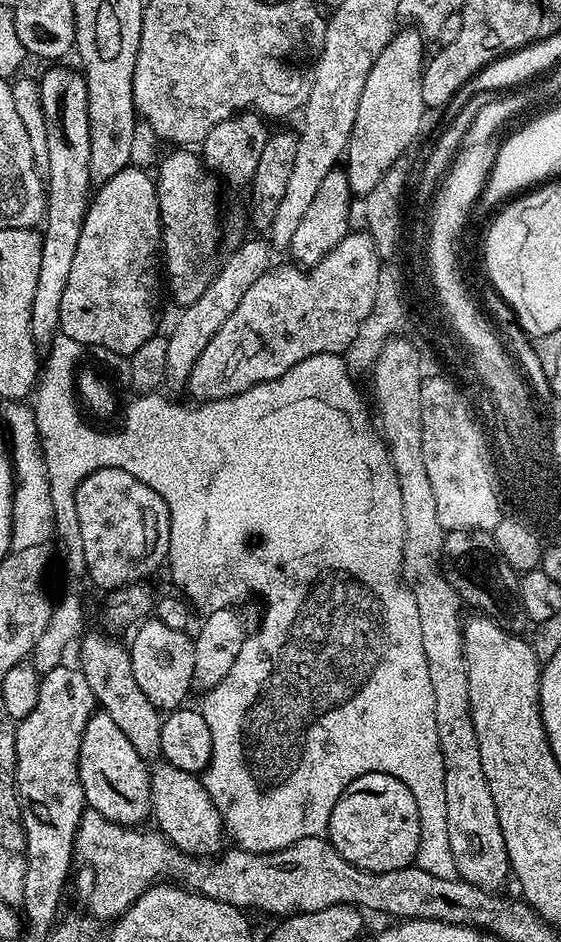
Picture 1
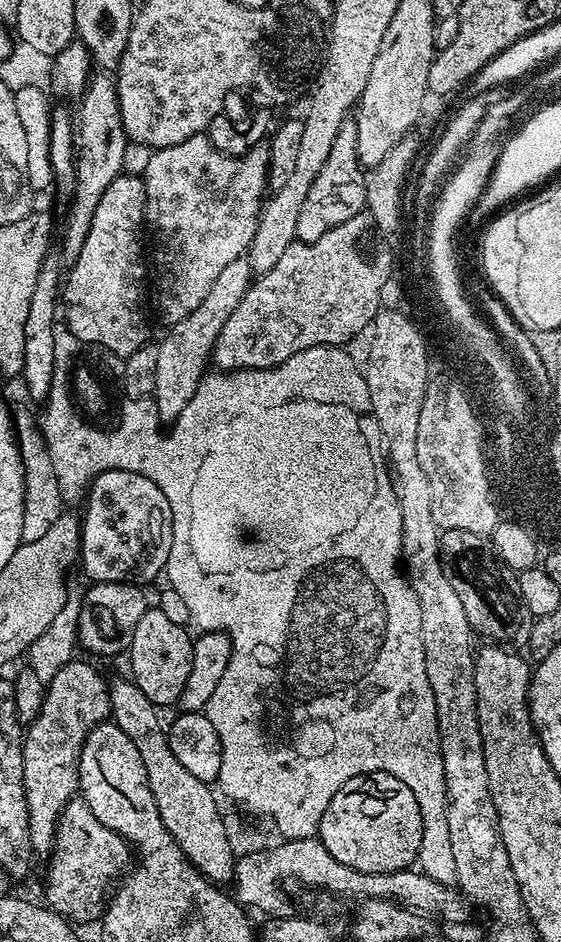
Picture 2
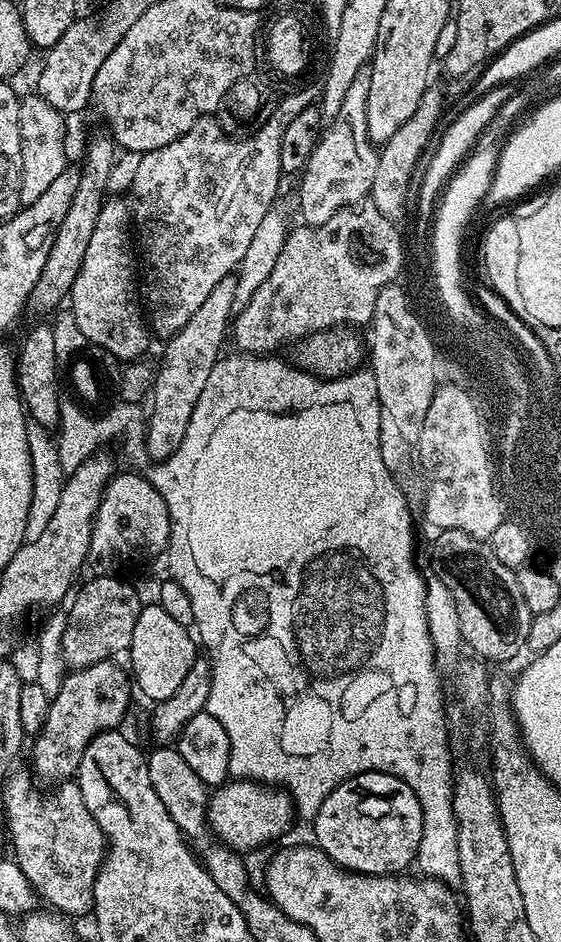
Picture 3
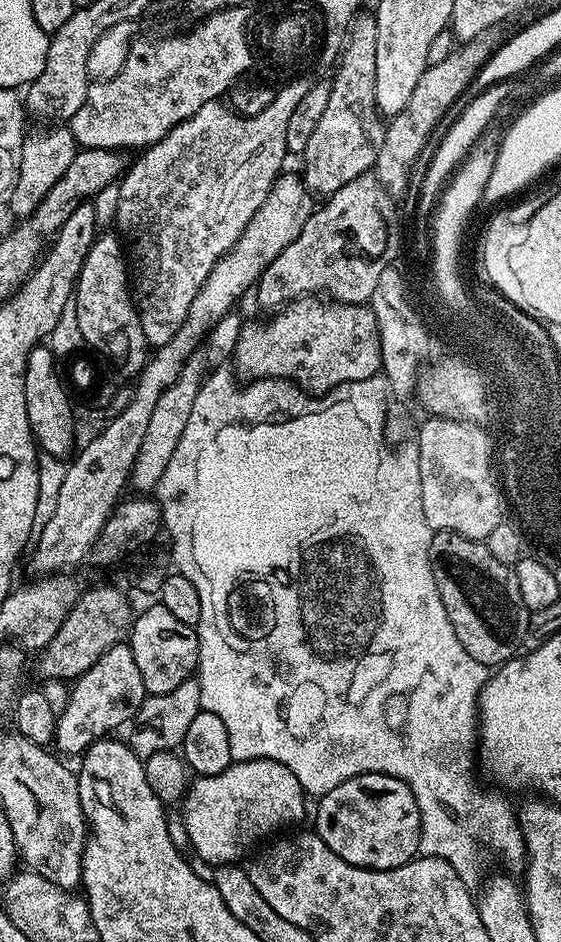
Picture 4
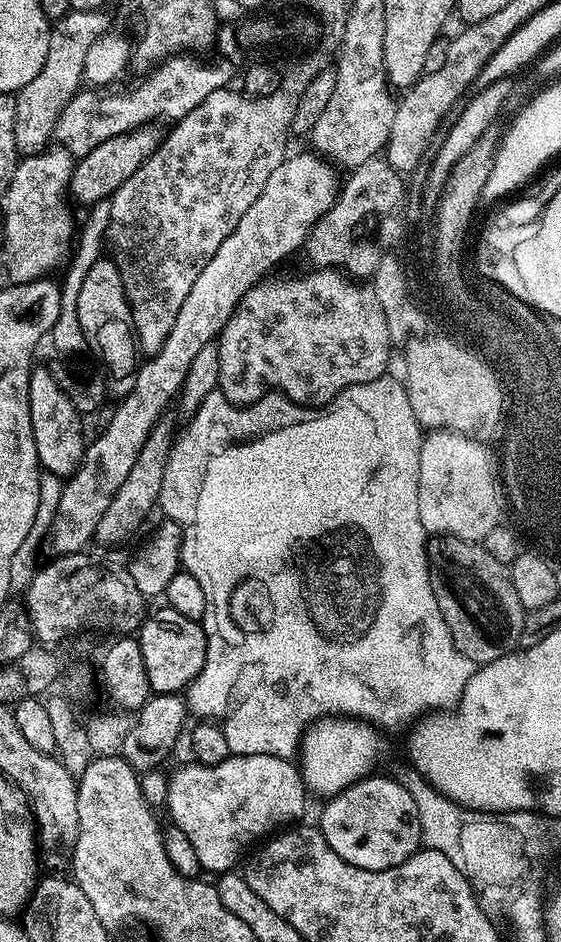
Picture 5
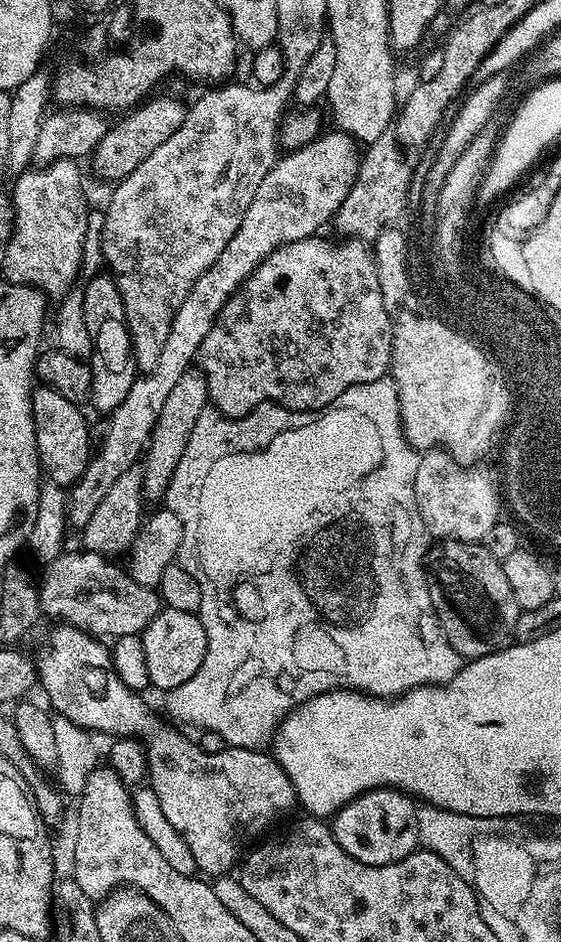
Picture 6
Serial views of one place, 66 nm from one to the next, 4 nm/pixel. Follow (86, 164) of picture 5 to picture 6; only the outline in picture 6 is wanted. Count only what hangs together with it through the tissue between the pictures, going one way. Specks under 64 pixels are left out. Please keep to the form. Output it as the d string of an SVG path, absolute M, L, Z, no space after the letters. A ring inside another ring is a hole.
M155 96L121 115L121 120L113 123L102 142L98 142L90 163L102 179L111 182L126 179L134 170L138 170L138 166L142 166L142 162L146 162L146 158L150 158L150 154L154 154L154 150L158 150L158 146L162 146L162 142L166 142L166 138L170 138L170 134L174 134L174 130L178 130L178 126L182 126L185 105L180 105L172 96Z

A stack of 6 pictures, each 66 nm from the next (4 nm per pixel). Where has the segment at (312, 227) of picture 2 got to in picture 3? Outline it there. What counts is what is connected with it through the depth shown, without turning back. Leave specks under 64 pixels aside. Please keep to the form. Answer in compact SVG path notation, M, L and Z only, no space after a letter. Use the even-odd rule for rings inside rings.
M359 72L350 82L350 90L346 90L346 98L342 98L342 104L338 106L338 114L327 121L326 127L319 133L316 145L312 147L312 153L306 167L303 169L304 181L300 184L300 216L305 225L315 226L326 222L338 210L351 208L363 201L371 193L374 182L374 170L378 170L379 151L374 147L368 137L366 126L366 98L370 94L370 78L368 72Z

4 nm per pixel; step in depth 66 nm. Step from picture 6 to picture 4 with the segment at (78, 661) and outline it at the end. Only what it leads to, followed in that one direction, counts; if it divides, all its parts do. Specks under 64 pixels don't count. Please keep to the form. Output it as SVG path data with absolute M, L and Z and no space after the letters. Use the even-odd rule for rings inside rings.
M241 760L233 762L220 774L199 776L188 785L182 801L184 807L184 832L192 848L211 866L236 864L259 840L275 837L279 828L288 828L304 816L306 793L298 778L282 762L273 760Z

